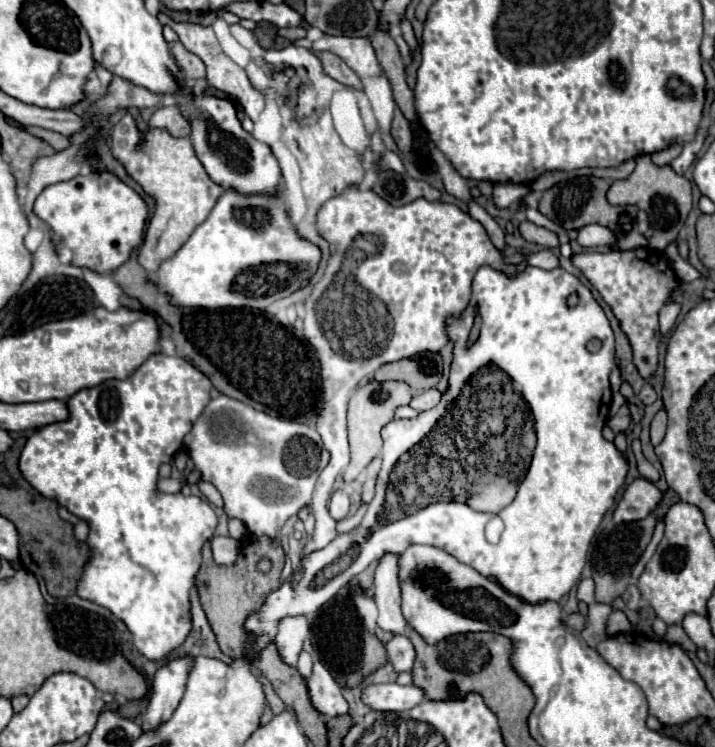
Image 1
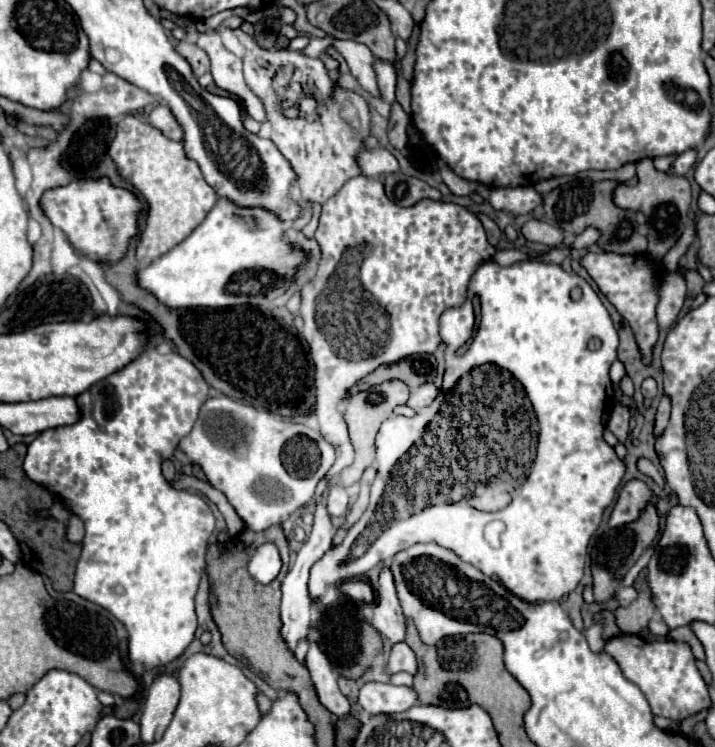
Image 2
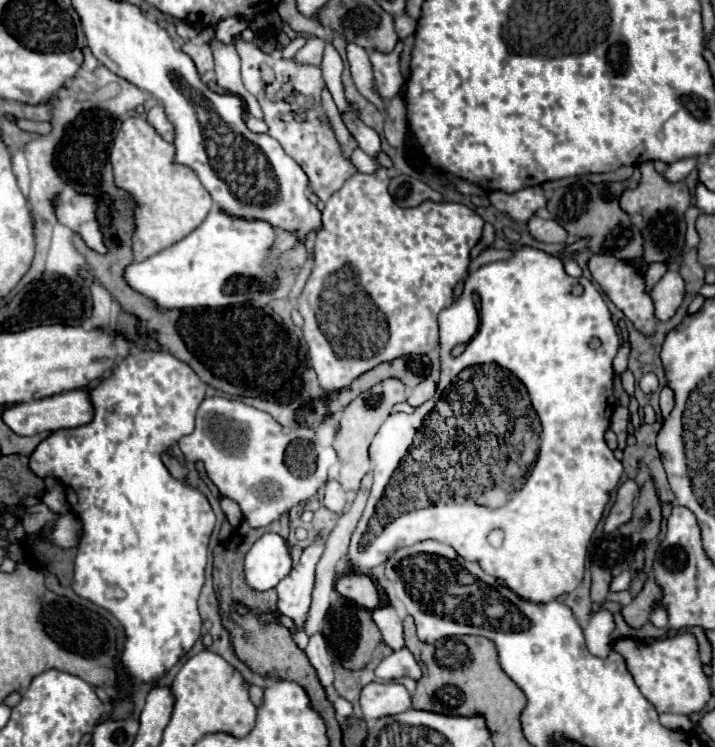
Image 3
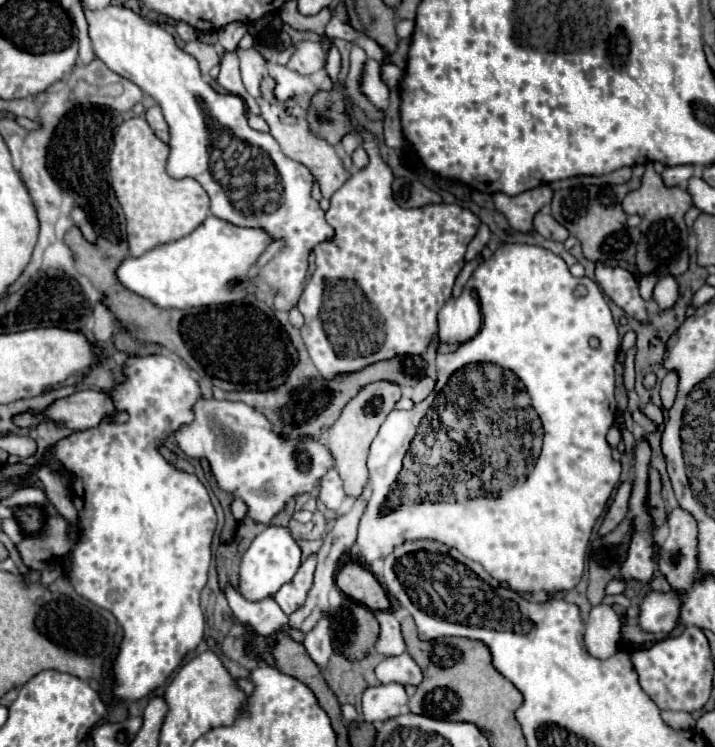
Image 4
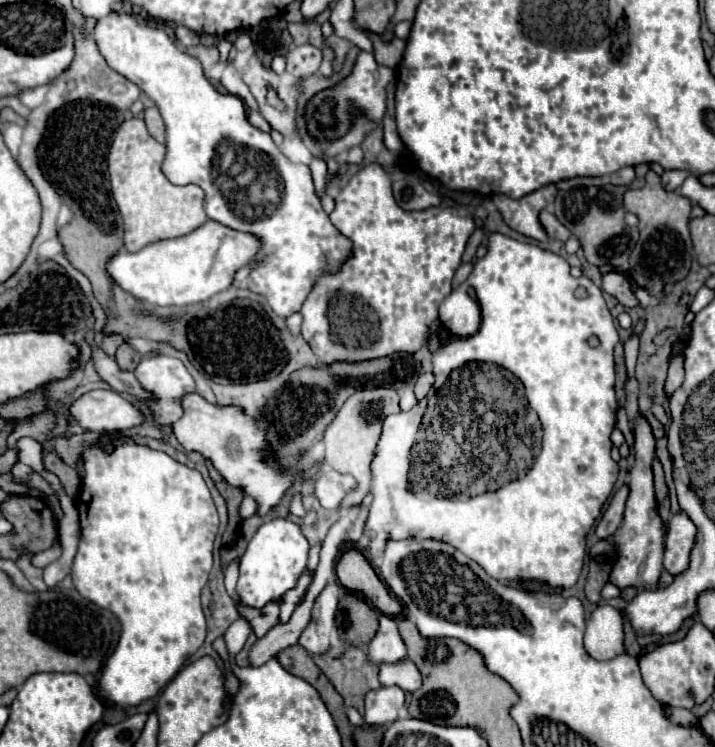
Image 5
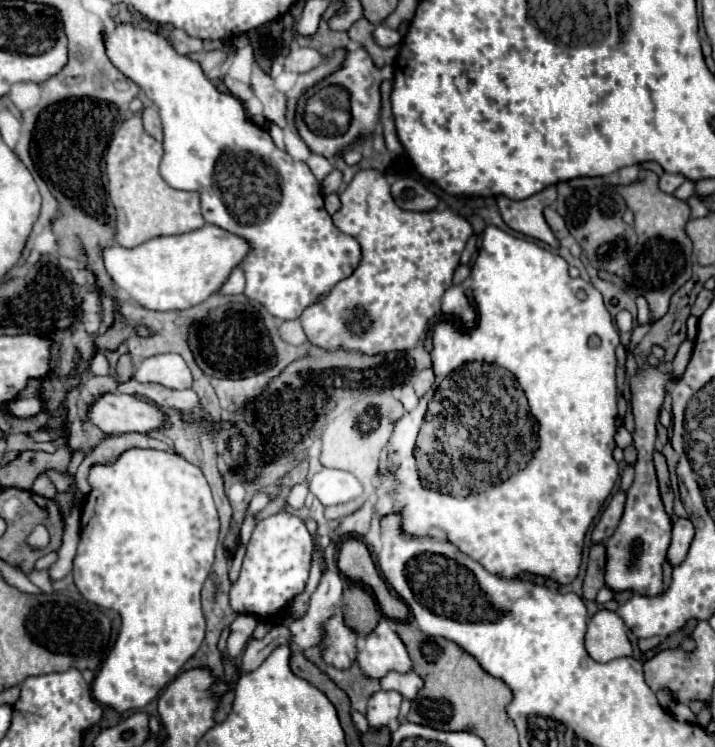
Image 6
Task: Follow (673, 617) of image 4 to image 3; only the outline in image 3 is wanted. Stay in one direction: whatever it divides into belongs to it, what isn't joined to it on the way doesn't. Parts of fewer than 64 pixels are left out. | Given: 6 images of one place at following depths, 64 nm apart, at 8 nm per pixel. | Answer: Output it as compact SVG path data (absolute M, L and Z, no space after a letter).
M658 604L658 606L652 608L648 622L652 622L656 628L668 628L668 612L664 610L662 604Z

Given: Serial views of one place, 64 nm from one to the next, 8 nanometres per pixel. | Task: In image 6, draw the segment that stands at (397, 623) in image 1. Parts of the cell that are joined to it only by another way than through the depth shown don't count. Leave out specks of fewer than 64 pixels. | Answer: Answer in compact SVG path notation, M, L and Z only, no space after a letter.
M386 618L380 620L376 630L364 638L364 646L358 654L358 664L366 678L376 680L384 678L388 672L412 670L412 660L406 652L406 646Z

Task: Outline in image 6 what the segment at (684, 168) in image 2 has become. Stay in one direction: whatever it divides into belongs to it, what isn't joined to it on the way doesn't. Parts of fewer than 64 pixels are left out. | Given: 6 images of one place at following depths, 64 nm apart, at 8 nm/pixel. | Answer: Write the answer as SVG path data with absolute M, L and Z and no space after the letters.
M664 172L660 176L660 190L666 192L666 194L672 194L682 182L684 182L684 176L680 176L680 174L666 174Z

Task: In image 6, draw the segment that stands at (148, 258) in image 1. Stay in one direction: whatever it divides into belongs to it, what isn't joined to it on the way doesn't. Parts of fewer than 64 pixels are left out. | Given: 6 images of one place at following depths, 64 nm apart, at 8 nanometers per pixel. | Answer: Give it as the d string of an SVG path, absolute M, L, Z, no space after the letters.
M140 114L124 120L110 140L106 154L108 194L116 208L116 244L134 248L156 236L184 234L202 228L206 222L200 214L200 200L196 192L182 192L170 188L158 174L162 160L162 144L156 142L142 126Z

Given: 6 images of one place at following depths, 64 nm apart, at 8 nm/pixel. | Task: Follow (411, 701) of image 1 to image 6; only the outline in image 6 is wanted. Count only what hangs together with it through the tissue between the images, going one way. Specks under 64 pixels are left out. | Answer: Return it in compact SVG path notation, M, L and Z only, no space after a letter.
M376 692L370 696L368 700L368 722L372 728L380 728L380 726L390 726L394 724L398 712L400 712L400 704L402 704L402 696L398 692Z

